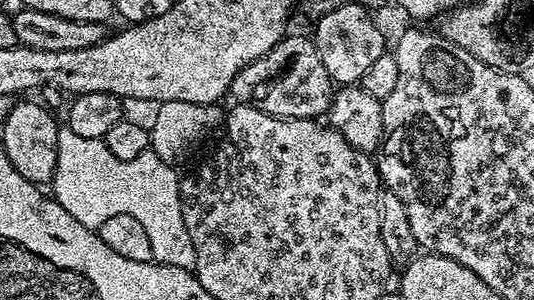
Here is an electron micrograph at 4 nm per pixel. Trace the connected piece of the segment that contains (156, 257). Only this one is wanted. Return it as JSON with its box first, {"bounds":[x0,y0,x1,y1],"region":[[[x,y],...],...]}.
{"bounds":[51,128,196,271],"region":[[[61,128],[51,194],[84,226],[96,228],[103,224],[103,220],[111,220],[111,216],[120,214],[135,216],[151,239],[153,261],[163,266],[196,271],[195,244],[191,244],[187,224],[183,224],[179,174],[172,168],[152,149],[144,150],[135,156],[135,160],[119,160],[111,156],[104,140],[86,140],[67,128]]]}

